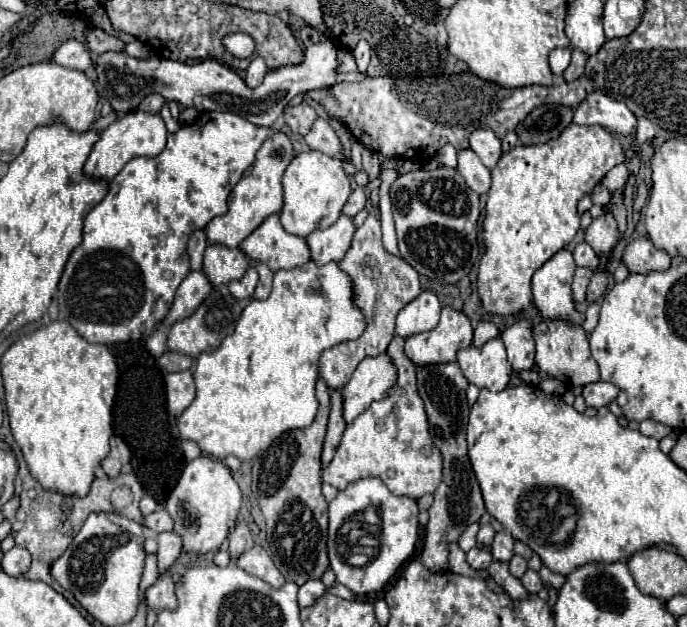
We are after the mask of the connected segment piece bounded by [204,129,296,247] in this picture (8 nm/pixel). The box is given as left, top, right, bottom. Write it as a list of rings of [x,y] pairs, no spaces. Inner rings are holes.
[[[272,129],[272,135],[264,141],[260,151],[256,153],[256,161],[252,169],[236,183],[228,197],[228,213],[222,217],[214,217],[206,227],[206,235],[210,243],[220,243],[226,247],[240,247],[240,243],[270,215],[280,213],[284,207],[284,189],[282,189],[282,177],[294,159],[294,147],[286,133],[280,129]]]

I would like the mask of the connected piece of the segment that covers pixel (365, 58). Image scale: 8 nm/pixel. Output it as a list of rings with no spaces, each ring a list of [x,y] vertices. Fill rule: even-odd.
[[[360,41],[354,49],[354,59],[358,65],[358,73],[366,73],[366,67],[370,63],[370,45],[366,41]]]

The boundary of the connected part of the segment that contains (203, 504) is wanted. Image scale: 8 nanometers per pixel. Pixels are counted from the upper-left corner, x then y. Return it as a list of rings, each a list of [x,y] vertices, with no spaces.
[[[200,455],[184,467],[174,491],[166,499],[166,511],[174,519],[174,531],[182,537],[184,551],[192,553],[218,551],[236,521],[240,505],[240,487],[234,481],[228,465],[208,455]]]

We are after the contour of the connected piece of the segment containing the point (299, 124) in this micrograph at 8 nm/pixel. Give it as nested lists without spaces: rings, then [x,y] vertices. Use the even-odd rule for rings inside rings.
[[[296,105],[296,107],[288,107],[284,111],[284,121],[286,125],[300,135],[306,135],[312,127],[312,123],[316,121],[316,111],[310,105]]]

